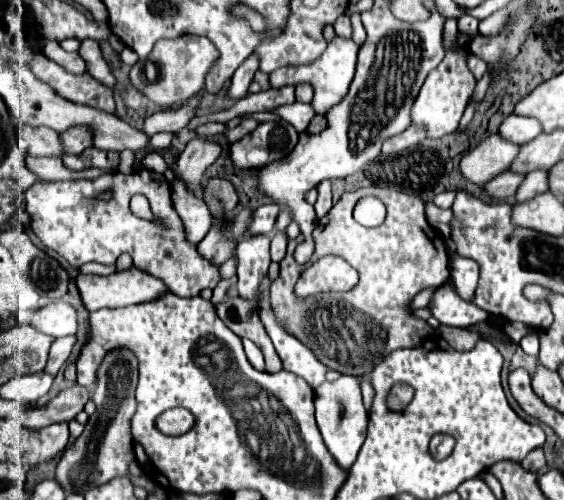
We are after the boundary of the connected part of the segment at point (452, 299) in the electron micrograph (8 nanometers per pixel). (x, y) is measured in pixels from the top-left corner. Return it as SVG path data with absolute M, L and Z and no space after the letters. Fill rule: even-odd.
M440 286L432 296L430 304L434 318L446 326L460 326L464 328L464 314L488 314L482 308L474 308L474 304L462 300L450 286Z

